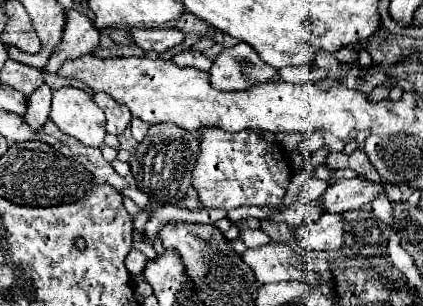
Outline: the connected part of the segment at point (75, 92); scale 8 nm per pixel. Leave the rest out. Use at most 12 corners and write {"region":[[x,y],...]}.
{"region":[[78,88],[52,94],[50,120],[88,148],[100,148],[106,118]]}

